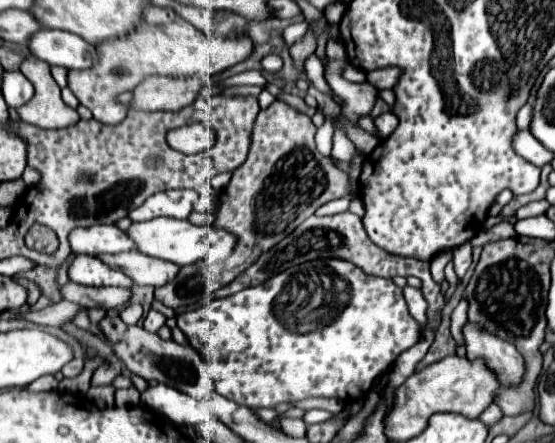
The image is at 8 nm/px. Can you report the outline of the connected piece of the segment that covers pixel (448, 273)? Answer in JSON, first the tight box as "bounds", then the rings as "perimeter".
{"bounds":[444,261,458,300],"perimeter":[[[452,261],[449,262],[444,269],[445,277],[447,281],[449,282],[449,288],[447,289],[445,293],[445,298],[447,300],[454,294],[457,288],[457,283],[458,283],[457,275],[453,269],[454,269],[454,265]]]}

